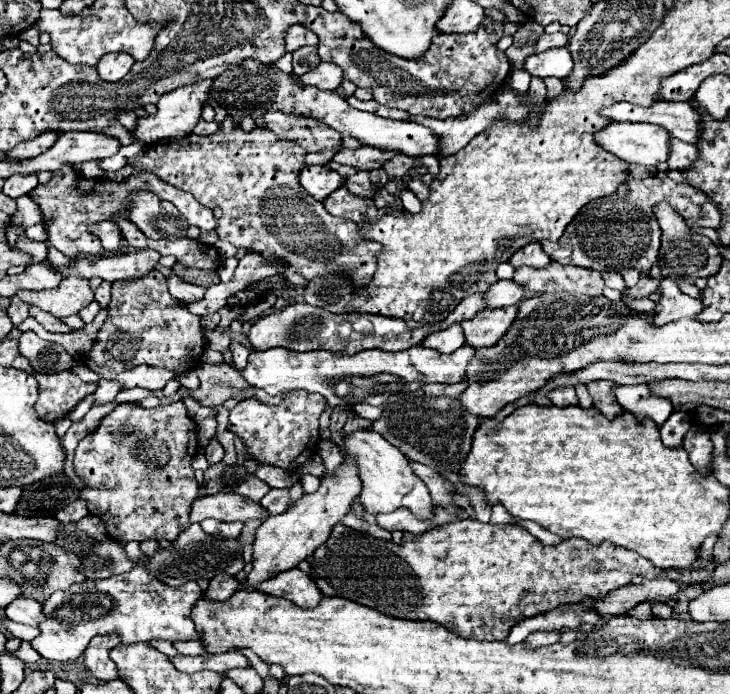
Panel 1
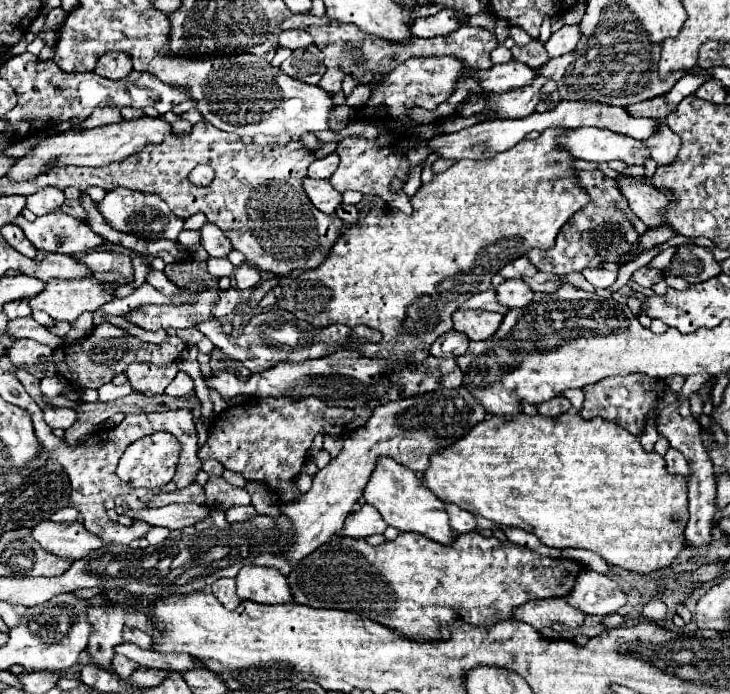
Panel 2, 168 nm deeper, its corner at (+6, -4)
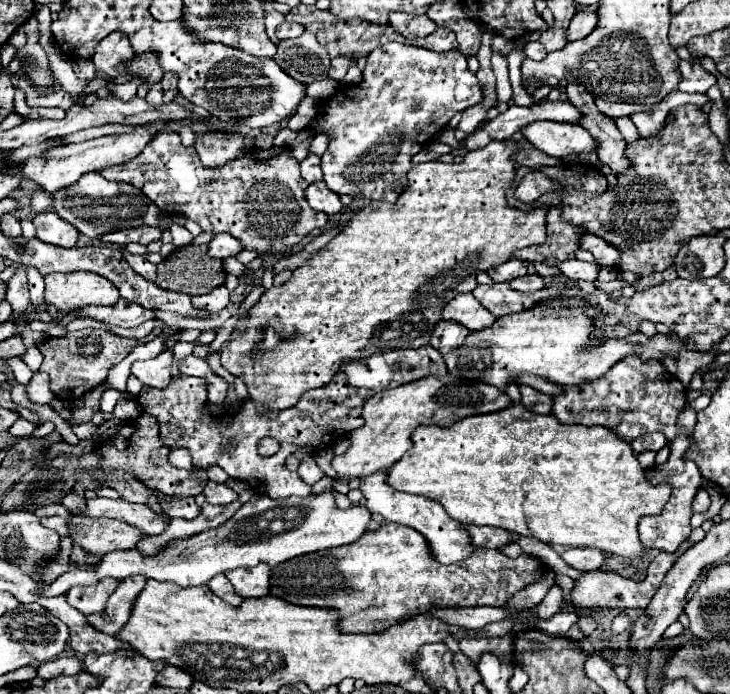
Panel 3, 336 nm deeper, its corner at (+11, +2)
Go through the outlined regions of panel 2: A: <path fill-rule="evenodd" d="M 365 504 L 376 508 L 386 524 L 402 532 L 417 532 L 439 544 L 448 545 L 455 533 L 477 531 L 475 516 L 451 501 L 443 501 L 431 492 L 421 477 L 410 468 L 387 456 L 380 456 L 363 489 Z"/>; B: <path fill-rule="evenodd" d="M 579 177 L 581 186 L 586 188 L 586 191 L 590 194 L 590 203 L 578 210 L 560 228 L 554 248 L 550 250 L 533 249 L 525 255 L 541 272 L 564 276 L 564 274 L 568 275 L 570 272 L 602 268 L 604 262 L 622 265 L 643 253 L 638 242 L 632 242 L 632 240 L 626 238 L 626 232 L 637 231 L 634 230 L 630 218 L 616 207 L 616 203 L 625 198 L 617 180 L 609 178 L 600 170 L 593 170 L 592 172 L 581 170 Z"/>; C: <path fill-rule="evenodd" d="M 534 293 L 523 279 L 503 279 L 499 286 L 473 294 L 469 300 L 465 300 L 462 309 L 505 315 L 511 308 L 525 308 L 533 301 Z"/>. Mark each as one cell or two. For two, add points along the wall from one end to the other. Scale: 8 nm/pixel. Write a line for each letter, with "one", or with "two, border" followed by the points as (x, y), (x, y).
A: two, border (443, 501), (442, 506), (448, 517), (449, 526), (454, 533)
B: one
C: two, border (495, 287), (495, 299), (509, 308)

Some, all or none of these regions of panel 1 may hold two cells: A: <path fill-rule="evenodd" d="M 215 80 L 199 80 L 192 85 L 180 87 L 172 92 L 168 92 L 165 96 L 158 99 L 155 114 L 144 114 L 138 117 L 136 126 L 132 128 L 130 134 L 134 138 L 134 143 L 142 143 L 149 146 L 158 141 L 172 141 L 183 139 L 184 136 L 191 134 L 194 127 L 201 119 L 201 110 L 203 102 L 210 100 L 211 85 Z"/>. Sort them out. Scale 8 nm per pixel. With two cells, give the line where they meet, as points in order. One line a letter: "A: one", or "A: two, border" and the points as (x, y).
A: one

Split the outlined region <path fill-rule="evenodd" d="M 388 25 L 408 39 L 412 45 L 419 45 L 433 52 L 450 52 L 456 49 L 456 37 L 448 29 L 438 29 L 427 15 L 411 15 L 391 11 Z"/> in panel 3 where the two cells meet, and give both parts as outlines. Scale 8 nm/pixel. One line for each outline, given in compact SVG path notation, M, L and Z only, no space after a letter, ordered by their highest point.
M398 11L389 13L387 24L391 25L397 33L401 34L401 37L408 39L409 42L413 39L426 38L438 29L427 15L411 15Z
M437 29L426 38L413 39L411 44L433 52L450 52L456 49L456 37L448 29Z

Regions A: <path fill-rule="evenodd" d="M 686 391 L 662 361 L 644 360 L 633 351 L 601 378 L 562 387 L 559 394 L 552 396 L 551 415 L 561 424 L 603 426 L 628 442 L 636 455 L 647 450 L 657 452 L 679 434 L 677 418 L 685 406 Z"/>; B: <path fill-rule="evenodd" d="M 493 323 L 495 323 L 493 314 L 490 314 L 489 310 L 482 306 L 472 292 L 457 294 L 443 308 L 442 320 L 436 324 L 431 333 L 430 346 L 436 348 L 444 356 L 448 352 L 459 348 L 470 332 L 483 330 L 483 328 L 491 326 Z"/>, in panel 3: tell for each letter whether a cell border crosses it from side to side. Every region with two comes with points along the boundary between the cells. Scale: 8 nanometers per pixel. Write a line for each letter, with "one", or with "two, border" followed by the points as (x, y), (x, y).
A: two, border (667, 441), (666, 437), (661, 433), (648, 433), (640, 435), (630, 445)
B: two, border (442, 319), (457, 321), (470, 331)

